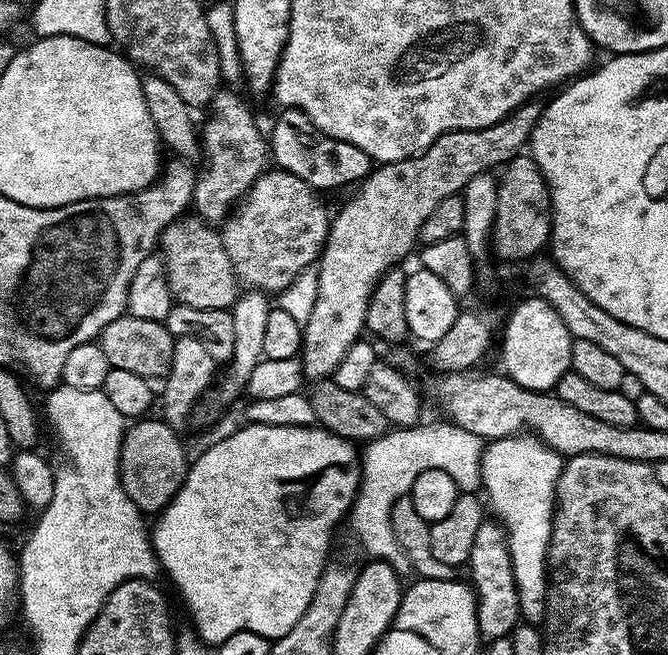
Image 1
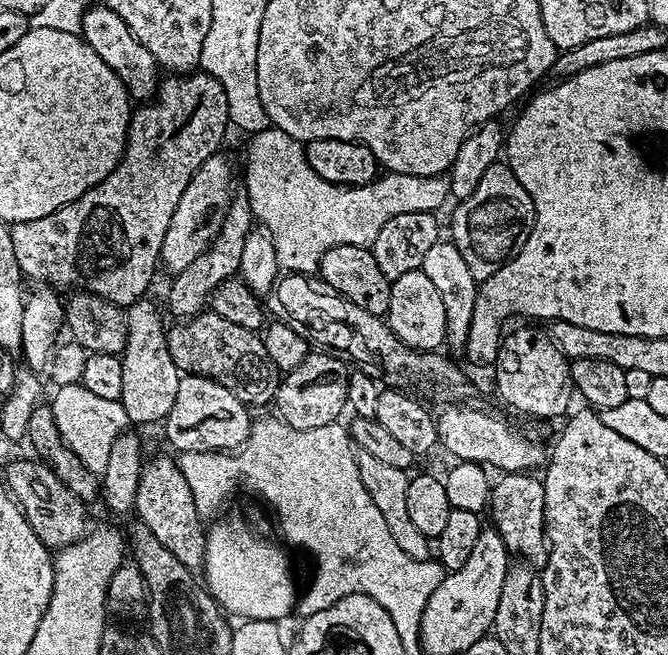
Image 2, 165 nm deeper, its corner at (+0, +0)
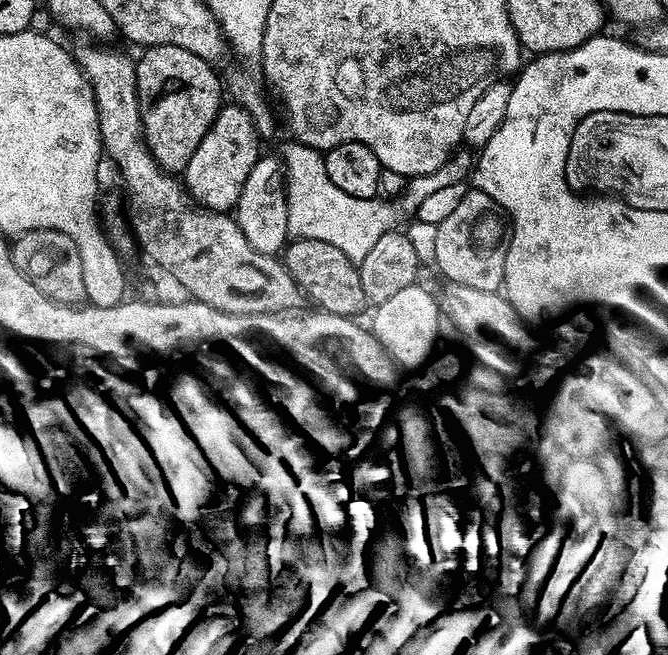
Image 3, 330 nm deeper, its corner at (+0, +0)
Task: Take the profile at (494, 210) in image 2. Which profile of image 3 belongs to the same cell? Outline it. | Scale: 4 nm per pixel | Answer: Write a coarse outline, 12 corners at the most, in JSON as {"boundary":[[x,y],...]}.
{"boundary":[[471,190],[437,223],[450,284],[497,291],[510,220]]}

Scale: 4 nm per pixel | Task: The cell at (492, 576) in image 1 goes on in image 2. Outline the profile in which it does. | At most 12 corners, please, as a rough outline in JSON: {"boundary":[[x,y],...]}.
{"boundary":[[503,473],[489,493],[491,527],[509,553],[548,561],[545,488]]}

